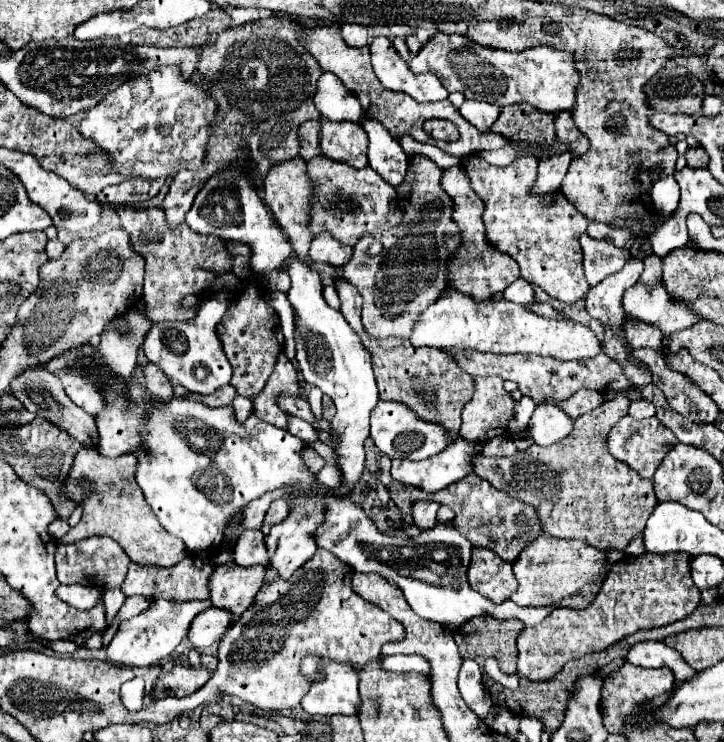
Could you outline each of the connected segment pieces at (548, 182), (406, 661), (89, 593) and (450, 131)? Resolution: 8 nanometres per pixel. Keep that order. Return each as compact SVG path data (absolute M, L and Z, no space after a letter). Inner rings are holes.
M560 154L560 156L552 156L548 160L540 160L538 164L538 178L532 184L532 194L552 194L560 188L562 178L568 172L570 166L570 156L568 154Z
M388 656L382 660L382 670L388 672L420 672L428 674L428 660L420 660L420 656Z
M60 586L56 592L58 592L56 596L60 600L64 600L70 606L76 606L80 610L92 608L102 598L98 588L88 588L88 586Z
M428 120L424 122L424 132L434 138L434 140L446 140L446 142L454 142L458 140L458 128L452 122L446 120Z

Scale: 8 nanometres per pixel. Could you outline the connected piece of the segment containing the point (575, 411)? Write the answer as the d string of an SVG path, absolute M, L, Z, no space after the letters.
M578 390L572 398L564 400L564 402L556 402L556 400L548 400L548 404L560 404L564 408L564 412L568 412L568 416L572 416L574 420L586 412L592 412L596 408L600 408L604 404L604 394L598 390Z

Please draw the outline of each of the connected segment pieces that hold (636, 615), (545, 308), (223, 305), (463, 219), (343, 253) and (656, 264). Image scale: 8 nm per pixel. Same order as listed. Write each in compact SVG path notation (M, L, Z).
M686 552L664 556L626 556L610 570L598 598L590 604L588 610L574 612L558 608L540 624L526 626L520 632L518 674L530 680L548 680L560 672L568 660L600 652L632 632L660 628L682 620L690 616L698 604L700 590L692 582L690 556Z
M536 302L536 304L528 304L526 306L528 310L534 310L534 312L538 312L538 314L542 314L542 316L546 316L546 318L556 318L556 320L570 320L568 316L564 316L564 314L558 314L550 304L546 304L546 302Z
M228 292L210 296L202 302L200 312L188 322L158 322L152 324L144 336L142 350L146 358L156 364L170 380L182 384L190 392L212 394L214 390L226 386L232 378L232 366L228 364L224 352L220 350L220 340L216 336L216 324L230 306Z
M460 166L446 168L440 184L442 184L444 192L450 196L450 200L454 202L452 220L456 222L460 238L462 238L460 248L456 250L456 256L452 256L452 260L450 260L448 274L446 274L446 288L442 290L442 294L462 292L466 296L472 296L472 300L476 304L480 304L484 300L490 300L494 294L506 290L520 276L520 268L516 268L516 262L508 260L508 256L504 256L502 252L488 248L488 240L484 240L484 224L480 220L480 216L484 212L484 206L482 206L484 202L472 190L466 172Z
M320 232L314 236L310 246L310 258L314 262L328 262L334 268L342 268L352 256L352 250L340 248L336 240L330 236L330 232Z
M652 254L652 256L646 258L646 268L644 268L644 272L642 272L638 282L642 282L642 284L656 284L656 280L662 282L662 260Z

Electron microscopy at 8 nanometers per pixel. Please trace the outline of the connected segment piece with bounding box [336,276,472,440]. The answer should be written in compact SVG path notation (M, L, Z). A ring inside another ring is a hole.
M340 276L336 280L336 290L342 302L340 312L344 314L348 324L362 338L362 344L372 354L372 368L374 368L374 376L378 382L380 400L392 400L392 402L406 404L418 414L418 418L444 426L448 432L448 438L454 440L460 430L462 408L472 396L472 376L468 376L448 354L440 352L438 348L412 348L412 344L408 344L406 338L370 336L360 322L362 296L358 294L356 286L348 284Z

